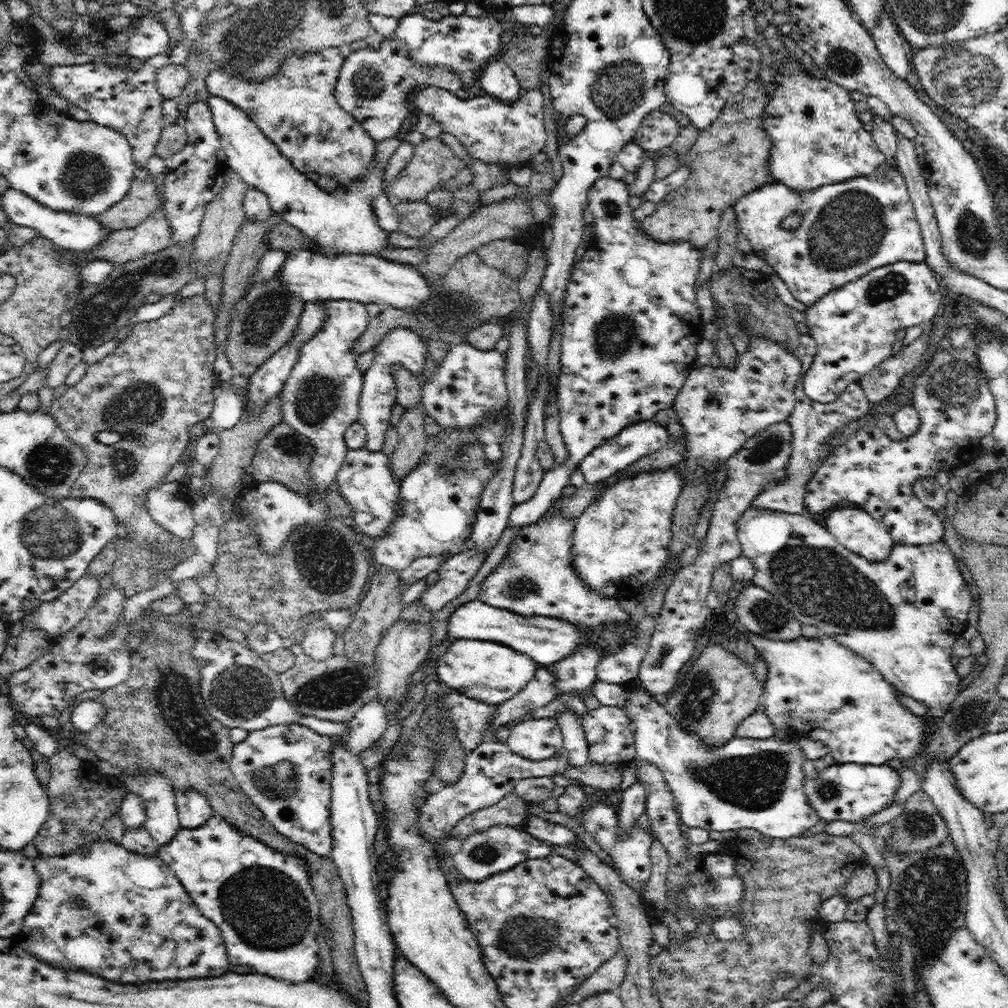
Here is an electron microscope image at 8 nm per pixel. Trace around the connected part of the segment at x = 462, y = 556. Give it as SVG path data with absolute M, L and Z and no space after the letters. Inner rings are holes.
M470 546L448 557L439 567L440 580L421 593L420 604L430 612L440 612L448 602L458 598L477 574L488 554L477 552Z

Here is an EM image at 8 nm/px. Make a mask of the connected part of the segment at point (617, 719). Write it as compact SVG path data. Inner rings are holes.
M601 704L583 715L578 715L578 717L582 719L584 735L588 741L588 760L594 763L618 763L619 765L637 760L635 756L635 733L629 727L631 720L624 709Z

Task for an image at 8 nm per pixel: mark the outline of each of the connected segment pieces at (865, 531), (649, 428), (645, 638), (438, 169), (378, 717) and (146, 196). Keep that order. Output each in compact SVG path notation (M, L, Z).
M852 507L832 510L825 527L850 552L872 562L884 562L895 542L891 534L871 514Z
M642 421L636 424L623 428L623 430L614 436L611 440L605 441L604 444L594 448L582 462L579 464L579 469L584 475L587 484L596 484L600 480L604 481L614 474L618 474L620 470L626 470L630 464L634 464L643 456L651 455L660 448L668 444L669 434L665 426L654 421Z
M644 616L635 626L632 642L624 645L616 654L600 658L596 666L597 680L622 684L637 679L640 663L649 648L654 631L655 618Z
M438 137L424 138L422 142L415 145L413 157L409 160L406 168L400 172L400 176L396 178L384 178L382 182L383 192L386 196L396 201L422 201L426 198L428 192L432 192L440 186L440 184L450 181L458 172L466 168L464 163L456 154L446 145L442 139Z
M379 698L371 700L368 704L361 706L356 712L354 718L347 724L349 731L345 737L341 737L344 744L347 744L349 750L354 754L359 755L362 750L370 748L375 742L382 738L382 734L386 730L389 723L389 714L391 713L391 706L381 702Z
M136 165L128 194L120 202L112 204L104 214L96 216L96 219L105 230L136 228L163 203L154 183L154 175L146 167Z

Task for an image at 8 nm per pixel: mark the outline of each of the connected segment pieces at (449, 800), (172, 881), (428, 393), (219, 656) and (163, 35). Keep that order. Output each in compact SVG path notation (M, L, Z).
M498 740L482 742L467 753L460 780L456 781L456 784L442 786L425 800L418 820L419 834L426 836L432 845L438 845L443 836L449 836L454 826L464 816L497 804L504 796L515 792L514 788L521 779L553 777L570 767L566 751L544 760L530 760L517 755L507 742L501 743Z
M96 840L80 851L46 859L37 856L33 862L40 877L40 890L15 938L38 960L58 968L72 968L71 964L66 964L64 956L68 942L78 936L90 936L94 942L102 942L104 958L100 966L114 966L100 968L96 974L112 982L134 984L148 980L188 980L222 976L231 971L220 929L202 915L192 898L184 892L184 886L174 871L157 855L138 854L112 841Z
M467 342L452 346L432 380L424 384L421 396L423 410L440 427L464 427L465 430L489 421L490 417L497 419L508 400L505 353L476 349Z
M218 630L197 631L195 637L192 657L202 663L200 694L216 720L229 729L244 728L249 733L272 725L298 723L303 714L284 699L279 673L274 672L261 655L240 642L228 640Z
M141 16L137 19L135 30L128 41L127 54L141 60L149 59L164 52L169 46L170 36L159 19Z

